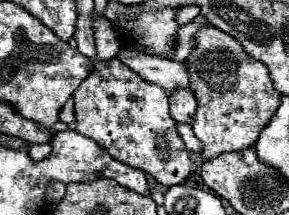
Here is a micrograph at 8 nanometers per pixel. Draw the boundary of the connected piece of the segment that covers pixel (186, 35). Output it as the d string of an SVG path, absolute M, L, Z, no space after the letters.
M196 16L190 24L180 26L178 30L178 40L176 40L176 62L186 62L186 58L192 54L192 50L196 48L196 32L202 26L210 26L202 16Z

